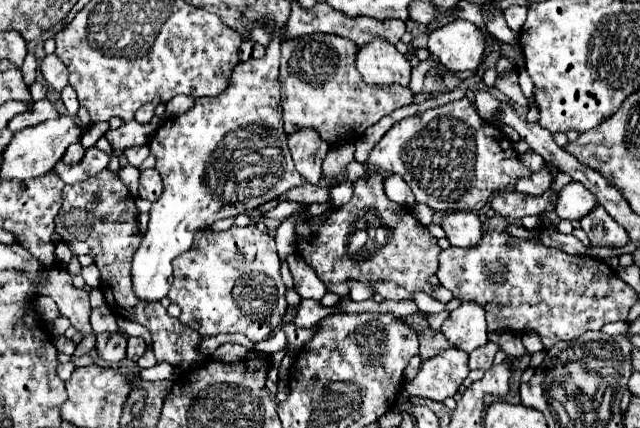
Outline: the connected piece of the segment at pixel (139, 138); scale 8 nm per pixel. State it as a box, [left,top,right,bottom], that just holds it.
[104,121,154,159]

